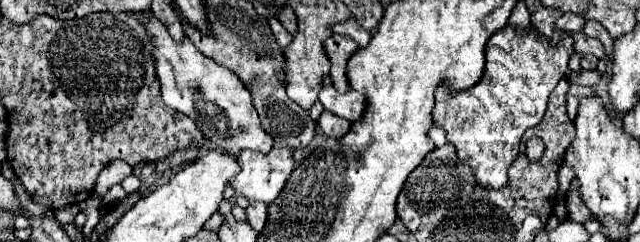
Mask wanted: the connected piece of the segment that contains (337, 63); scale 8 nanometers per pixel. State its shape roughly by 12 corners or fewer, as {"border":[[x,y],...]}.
{"border":[[330,35],[324,51],[330,59],[330,77],[336,91],[350,91],[346,61],[358,43]]}

